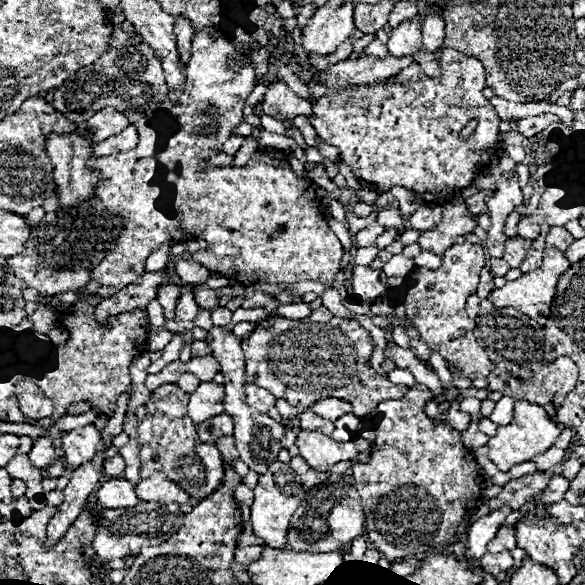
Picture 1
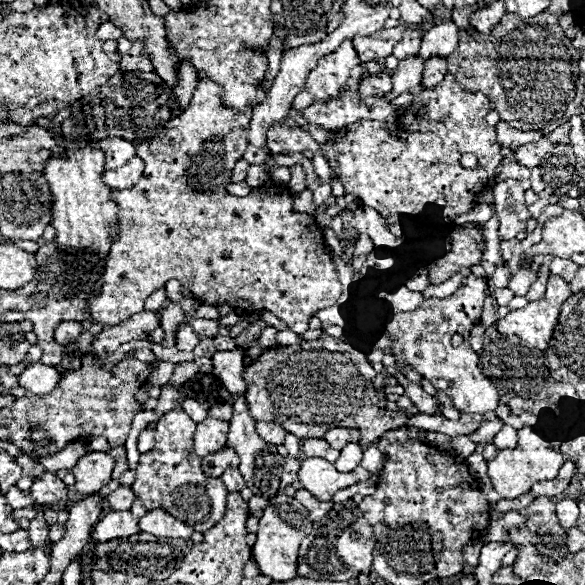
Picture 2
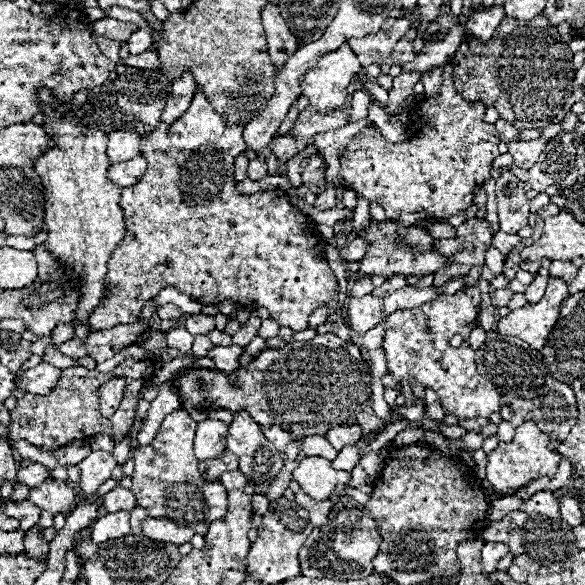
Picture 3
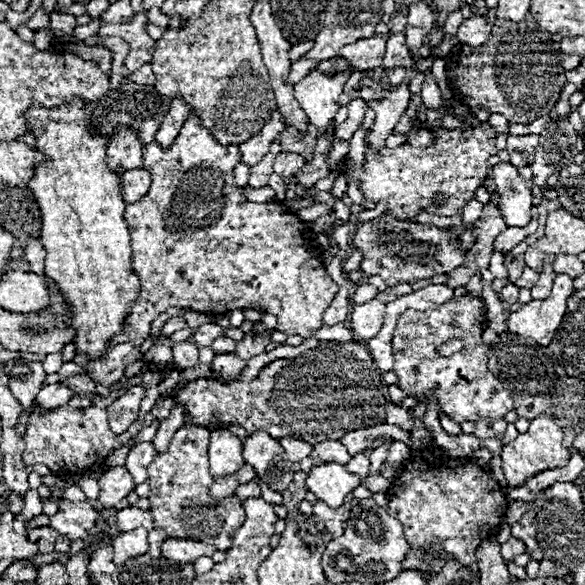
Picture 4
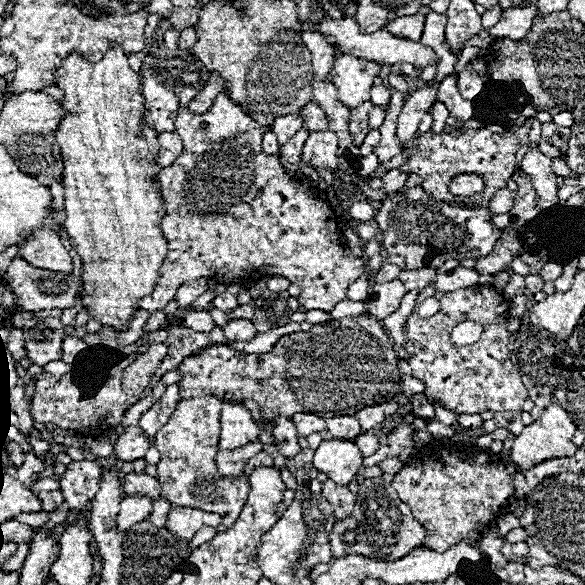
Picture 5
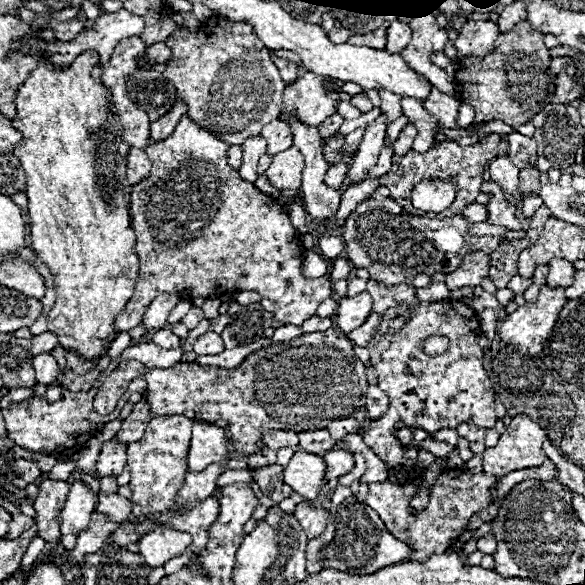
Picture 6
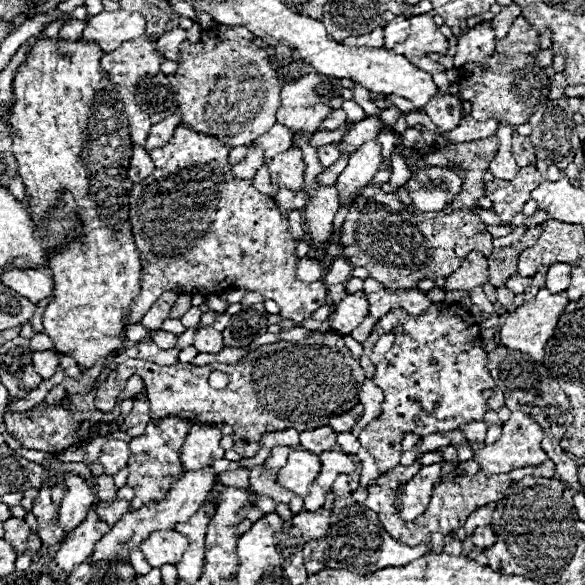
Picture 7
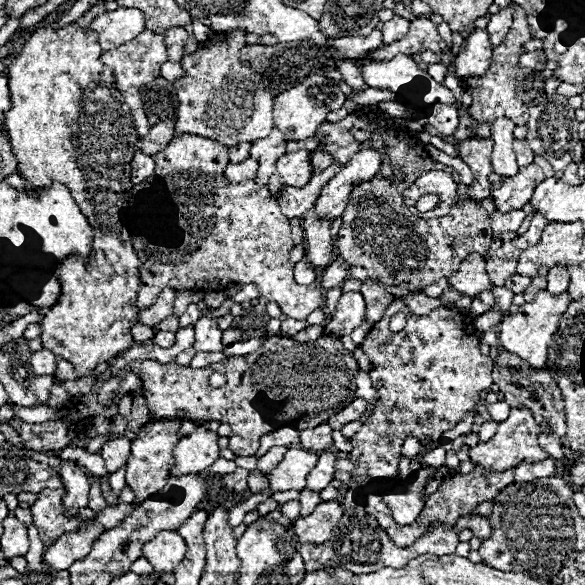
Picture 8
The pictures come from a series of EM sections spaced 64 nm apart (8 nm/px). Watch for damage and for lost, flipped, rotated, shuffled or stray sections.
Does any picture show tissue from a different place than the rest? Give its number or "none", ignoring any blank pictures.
none

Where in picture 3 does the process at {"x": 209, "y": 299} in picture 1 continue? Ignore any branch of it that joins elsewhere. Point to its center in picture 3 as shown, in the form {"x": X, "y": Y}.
{"x": 198, "y": 325}

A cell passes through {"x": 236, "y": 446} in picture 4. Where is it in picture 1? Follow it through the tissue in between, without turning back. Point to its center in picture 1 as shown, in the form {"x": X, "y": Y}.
{"x": 208, "y": 400}

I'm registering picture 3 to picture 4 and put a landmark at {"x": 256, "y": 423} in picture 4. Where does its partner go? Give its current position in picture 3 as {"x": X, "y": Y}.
{"x": 242, "y": 412}

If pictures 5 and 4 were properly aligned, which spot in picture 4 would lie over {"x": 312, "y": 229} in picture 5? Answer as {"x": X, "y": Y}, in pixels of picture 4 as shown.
{"x": 286, "y": 254}

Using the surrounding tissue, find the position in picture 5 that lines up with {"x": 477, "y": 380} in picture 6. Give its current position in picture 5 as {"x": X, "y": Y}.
{"x": 506, "y": 367}

